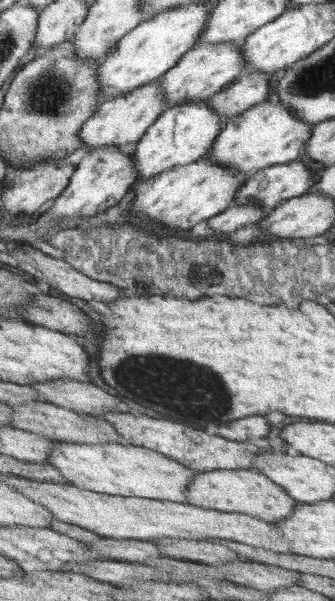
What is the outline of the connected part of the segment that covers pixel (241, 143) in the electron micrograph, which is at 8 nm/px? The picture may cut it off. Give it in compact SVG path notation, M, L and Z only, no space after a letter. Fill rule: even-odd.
M264 101L236 117L226 119L225 128L216 138L208 157L216 164L233 168L248 178L263 168L297 160L298 152L306 146L313 126L297 118L286 104Z

